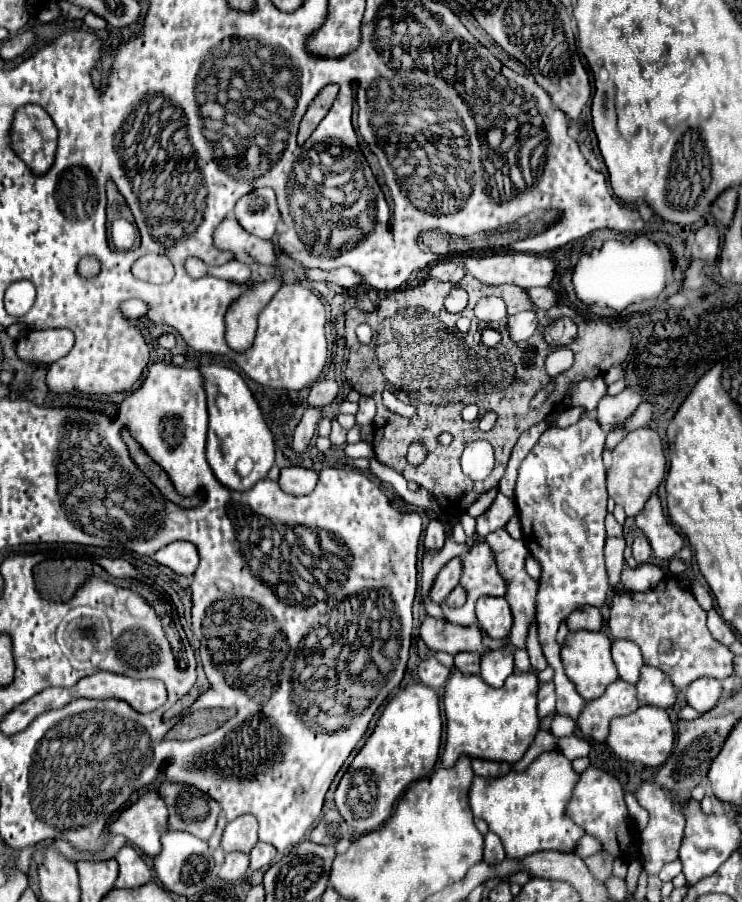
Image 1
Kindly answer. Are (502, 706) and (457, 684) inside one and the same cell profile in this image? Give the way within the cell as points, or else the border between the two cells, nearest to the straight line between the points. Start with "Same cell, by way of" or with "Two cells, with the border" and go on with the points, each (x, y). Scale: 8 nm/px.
Same cell, by way of (477, 697)

